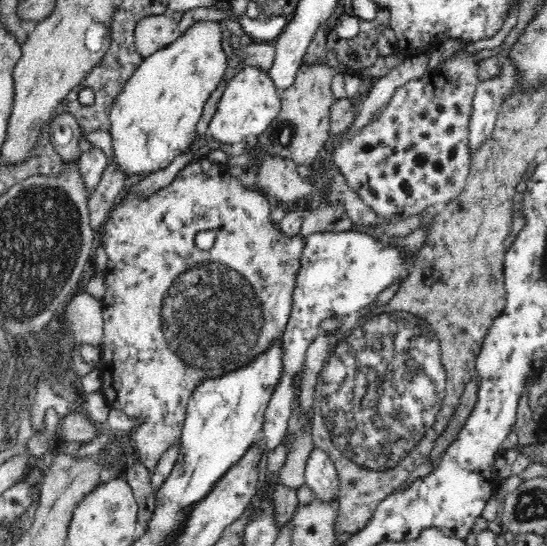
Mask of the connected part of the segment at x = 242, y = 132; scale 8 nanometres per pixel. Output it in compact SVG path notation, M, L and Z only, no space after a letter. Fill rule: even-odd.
M252 66L245 67L228 80L215 114L209 120L206 134L221 144L249 143L275 120L279 114L278 90L268 72Z

